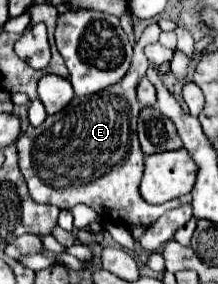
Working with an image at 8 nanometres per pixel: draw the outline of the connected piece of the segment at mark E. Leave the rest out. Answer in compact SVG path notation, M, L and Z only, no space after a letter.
M149 25L143 31L123 81L91 97L73 97L63 111L47 117L41 127L29 127L17 139L19 167L33 201L55 205L59 209L71 209L77 203L83 203L89 205L103 221L115 221L121 225L127 225L129 221L151 225L165 211L192 202L192 196L185 195L171 203L149 205L139 193L143 151L137 139L137 117L141 107L137 103L135 89L141 77L145 77L149 65L143 55L143 47L158 42L160 35L159 25Z

